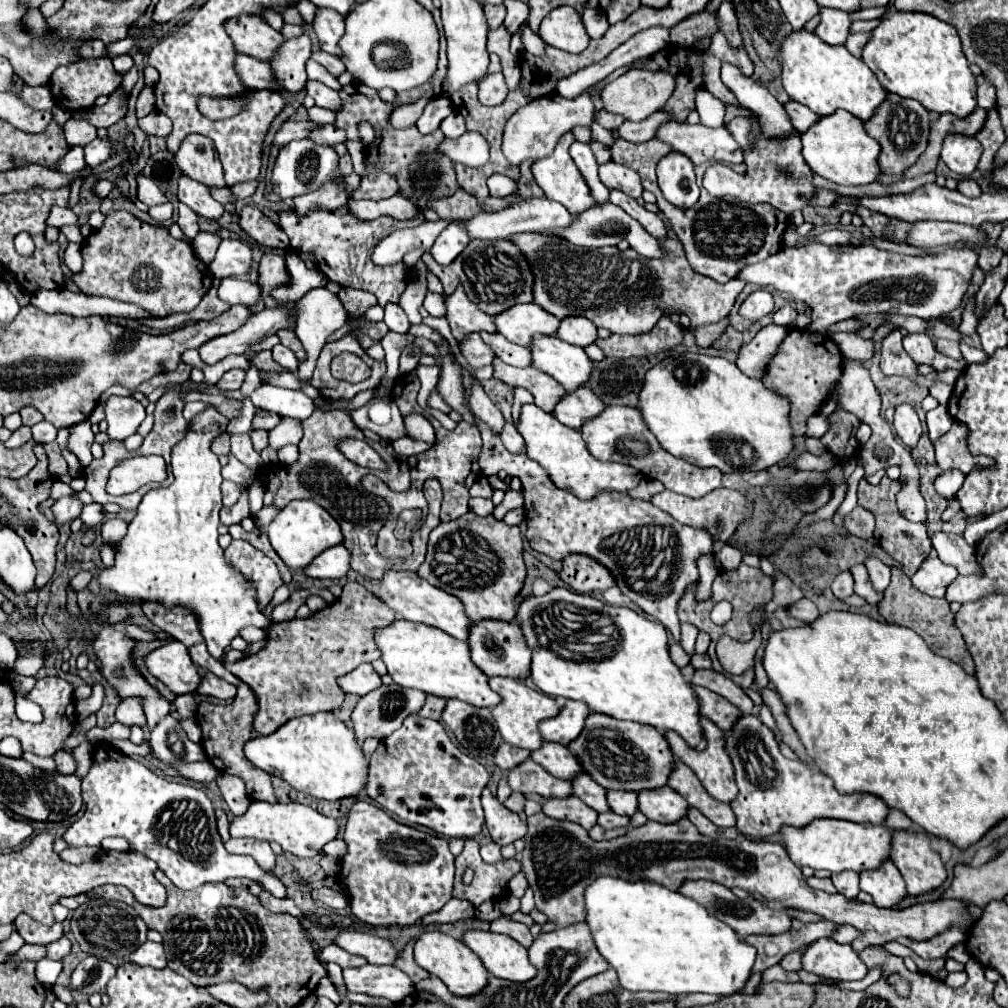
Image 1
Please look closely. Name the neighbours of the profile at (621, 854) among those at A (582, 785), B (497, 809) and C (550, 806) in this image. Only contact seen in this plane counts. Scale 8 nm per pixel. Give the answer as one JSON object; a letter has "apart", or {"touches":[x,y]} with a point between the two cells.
{"A":"apart","B":{"touches":[527,830]},"C":{"touches":[564,820]}}

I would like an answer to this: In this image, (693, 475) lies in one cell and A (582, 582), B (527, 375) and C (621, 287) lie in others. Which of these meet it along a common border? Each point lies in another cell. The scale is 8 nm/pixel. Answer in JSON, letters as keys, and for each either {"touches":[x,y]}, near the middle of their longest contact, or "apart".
{"A":"apart","B":"apart","C":"apart"}

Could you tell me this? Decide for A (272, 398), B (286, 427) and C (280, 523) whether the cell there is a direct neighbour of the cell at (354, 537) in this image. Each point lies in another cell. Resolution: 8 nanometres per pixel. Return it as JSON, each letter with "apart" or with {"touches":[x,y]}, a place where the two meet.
{"A":{"touches":[309,415]},"B":{"touches":[303,432]},"C":{"touches":[324,509]}}

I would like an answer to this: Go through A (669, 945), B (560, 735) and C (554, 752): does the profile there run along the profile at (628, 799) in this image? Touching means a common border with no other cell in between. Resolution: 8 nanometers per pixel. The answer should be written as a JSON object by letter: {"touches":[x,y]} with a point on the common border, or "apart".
{"A":"apart","B":"apart","C":"apart"}

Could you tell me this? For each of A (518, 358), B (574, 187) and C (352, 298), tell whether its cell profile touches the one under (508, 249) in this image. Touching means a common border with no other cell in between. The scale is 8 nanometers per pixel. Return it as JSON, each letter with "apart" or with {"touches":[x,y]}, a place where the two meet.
{"A":"apart","B":"apart","C":"apart"}

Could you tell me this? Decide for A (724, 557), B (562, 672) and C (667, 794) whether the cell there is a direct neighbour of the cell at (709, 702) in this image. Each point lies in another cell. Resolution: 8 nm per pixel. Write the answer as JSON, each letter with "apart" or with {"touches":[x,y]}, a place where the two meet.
{"A":"apart","B":{"touches":[698,699]},"C":"apart"}

